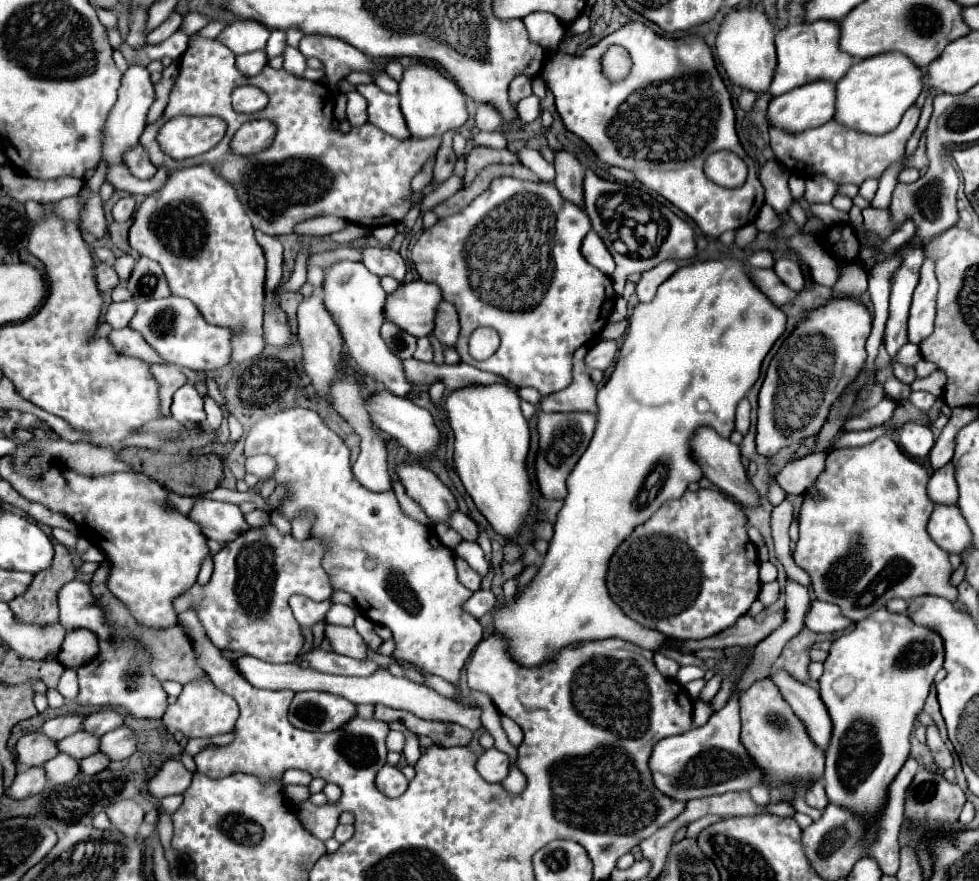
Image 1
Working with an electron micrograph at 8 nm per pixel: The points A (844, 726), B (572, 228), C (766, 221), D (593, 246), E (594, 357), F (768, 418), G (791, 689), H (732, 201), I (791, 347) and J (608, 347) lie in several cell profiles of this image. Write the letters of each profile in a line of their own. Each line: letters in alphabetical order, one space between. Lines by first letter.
A
B
C
D
E J
F I
G
H

